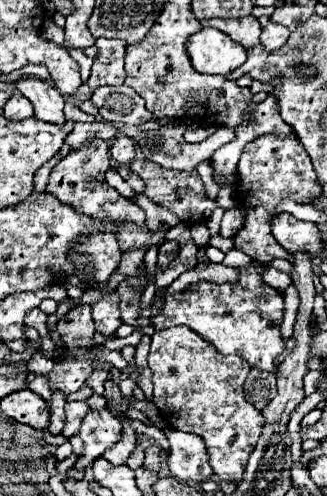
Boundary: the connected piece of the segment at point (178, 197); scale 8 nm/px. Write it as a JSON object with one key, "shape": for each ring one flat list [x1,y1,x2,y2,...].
{"shape":[[147,159,133,161,131,169,143,177,145,195,153,203,173,211,187,225,197,223,197,221,207,221,211,217,213,209,217,207,217,203,213,199,209,199,209,195,205,191,205,185,203,185,203,181,201,181,197,171,195,173,183,173,183,171,175,171,175,169,163,169,161,165,155,165,153,161,147,161]]}

